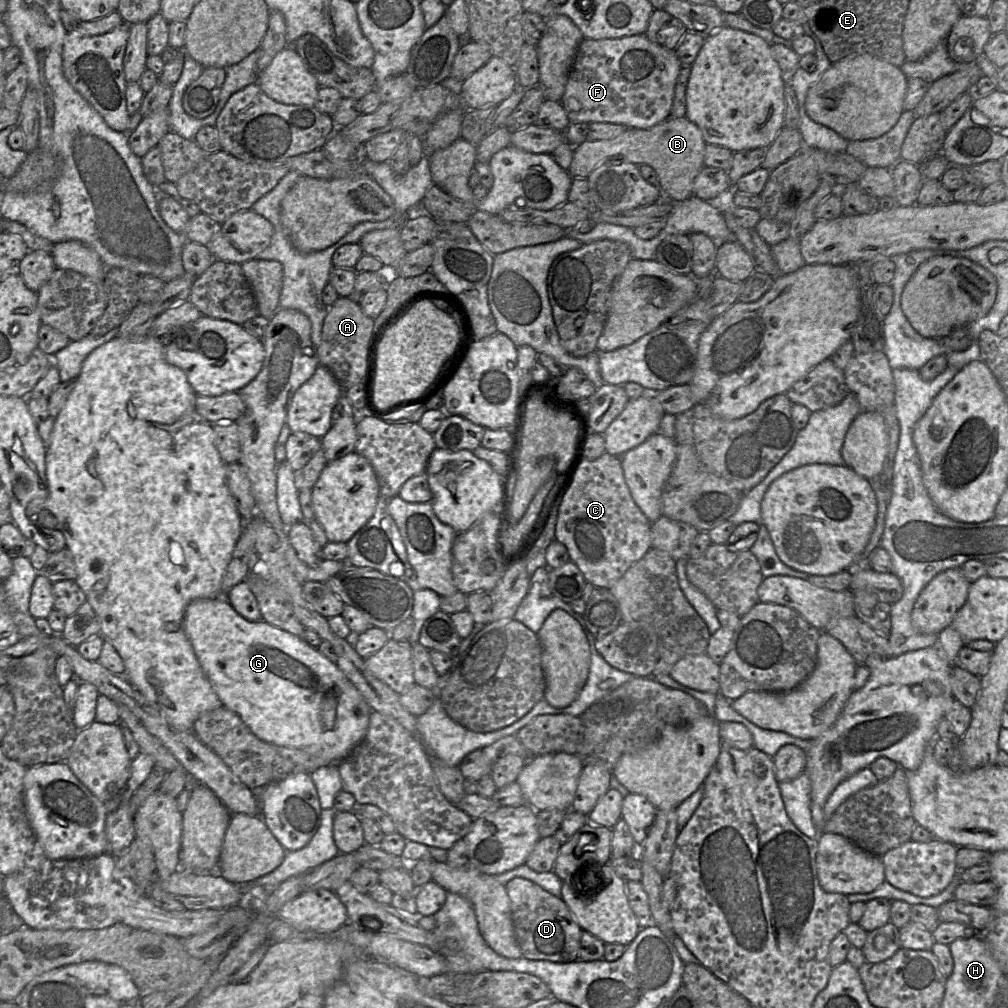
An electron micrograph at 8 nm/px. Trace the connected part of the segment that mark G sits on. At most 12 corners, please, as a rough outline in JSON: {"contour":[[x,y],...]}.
{"contour":[[221,596],[183,626],[222,706],[336,763],[371,707],[337,664]]}

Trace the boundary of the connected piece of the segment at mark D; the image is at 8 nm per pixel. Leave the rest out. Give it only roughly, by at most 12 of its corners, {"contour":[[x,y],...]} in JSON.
{"contour":[[506,884],[522,956],[570,963],[582,928],[562,898]]}

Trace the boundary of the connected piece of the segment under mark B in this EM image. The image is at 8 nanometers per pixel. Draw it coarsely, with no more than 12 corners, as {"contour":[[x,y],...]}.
{"contour":[[688,118],[573,147],[567,172],[651,166],[668,201],[693,194],[706,142]]}

